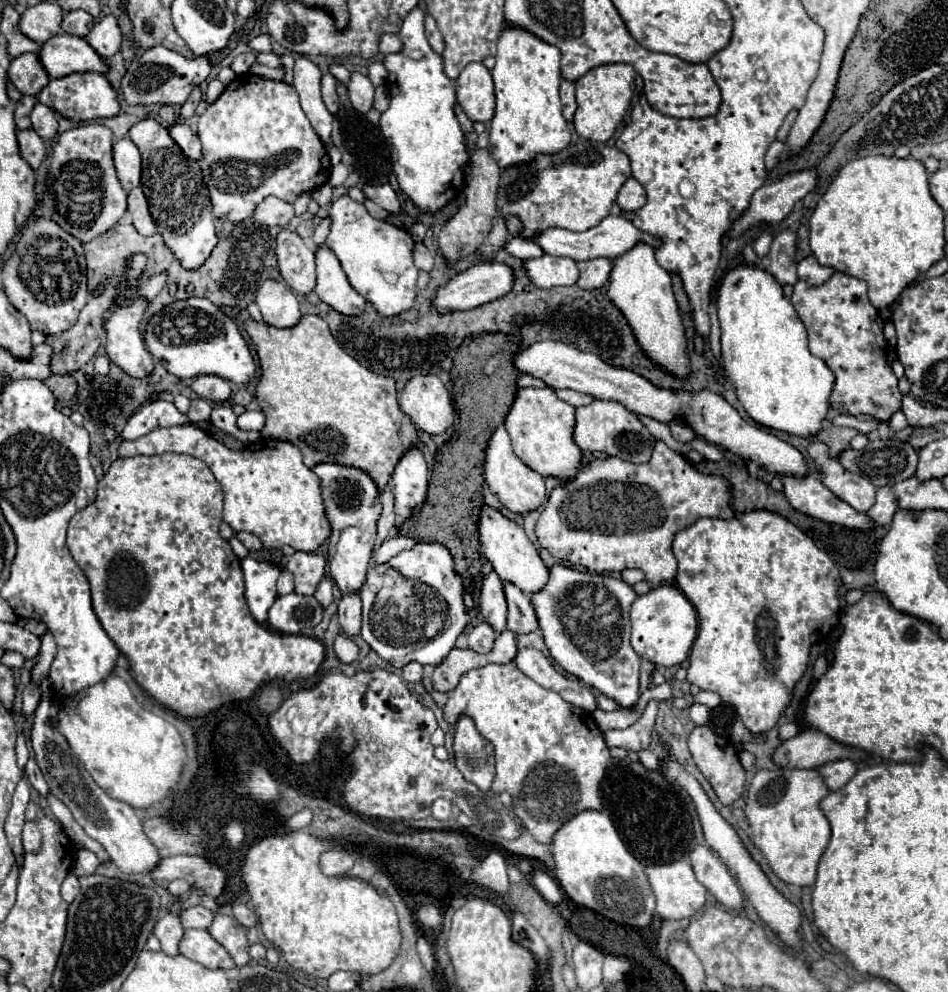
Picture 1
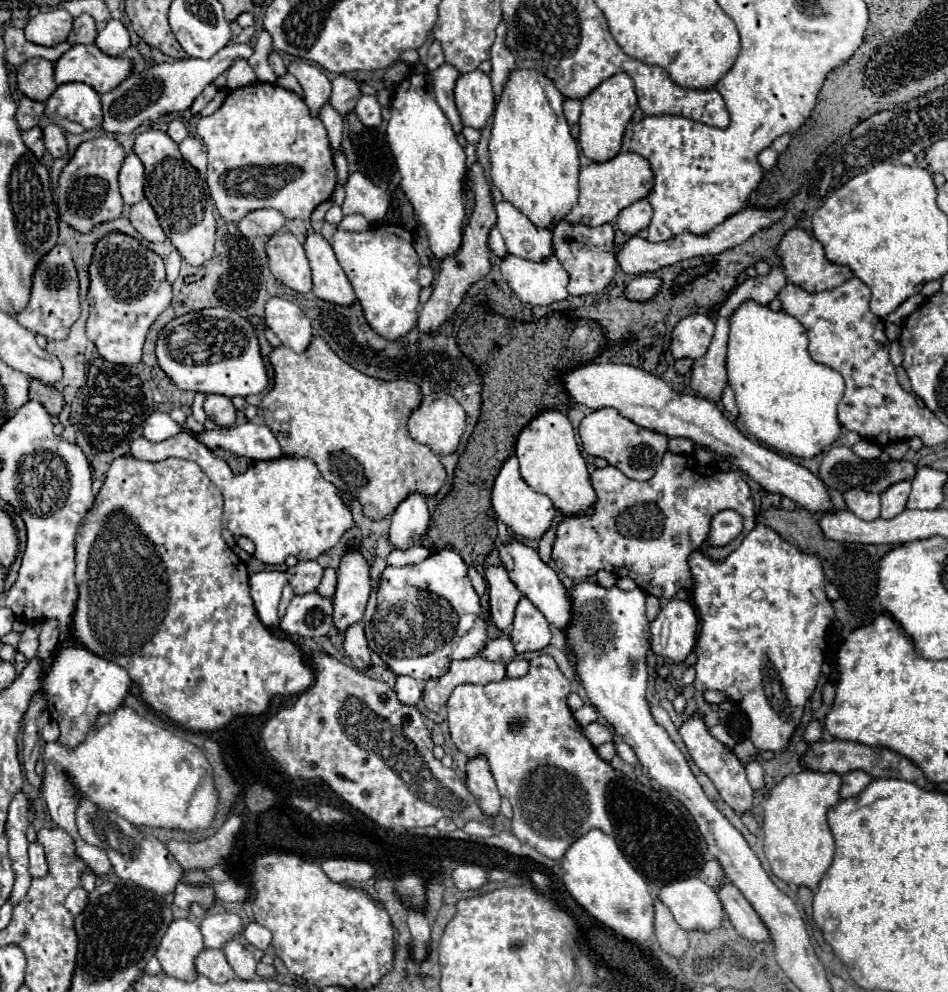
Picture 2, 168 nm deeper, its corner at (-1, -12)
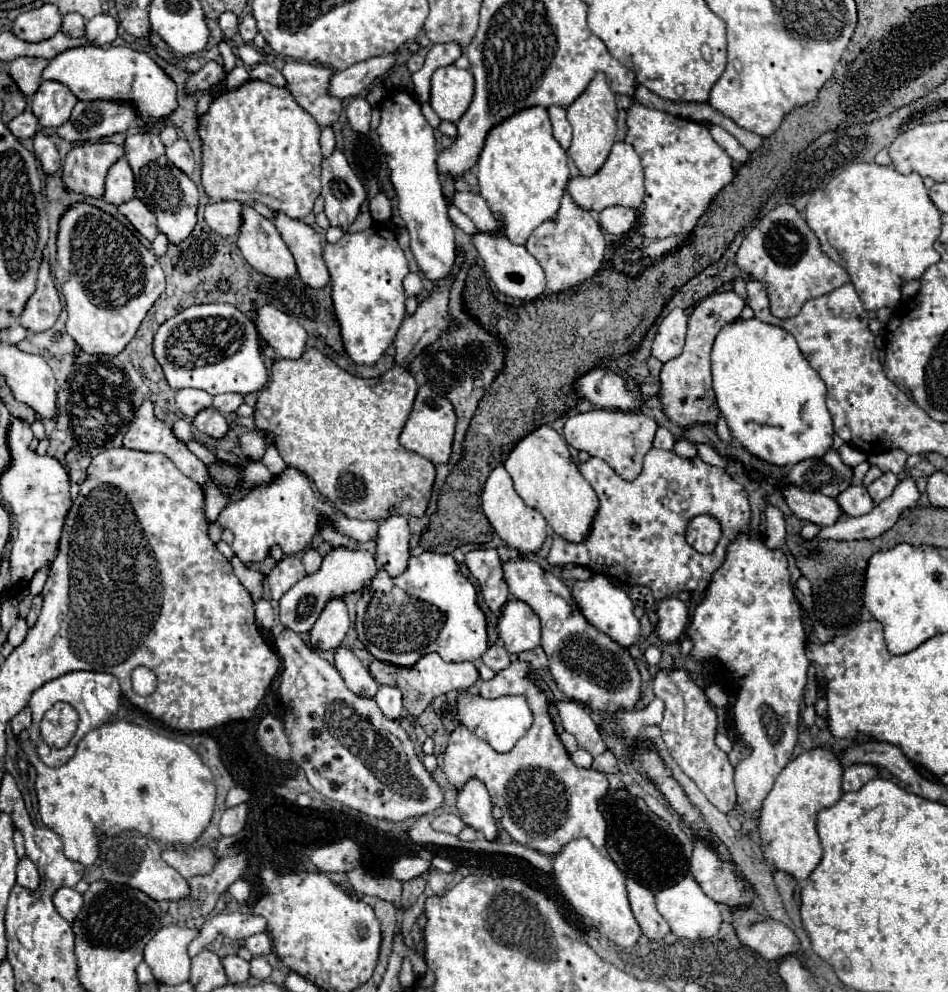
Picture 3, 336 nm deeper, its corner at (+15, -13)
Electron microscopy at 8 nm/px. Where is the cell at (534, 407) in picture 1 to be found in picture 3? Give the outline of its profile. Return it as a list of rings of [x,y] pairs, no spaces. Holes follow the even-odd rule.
[[[542,424],[526,434],[512,448],[504,468],[512,476],[518,496],[528,506],[536,508],[556,534],[564,536],[568,542],[584,540],[584,534],[588,534],[588,526],[592,524],[592,514],[596,512],[596,492],[580,476],[578,466],[568,452],[568,444],[552,426]]]

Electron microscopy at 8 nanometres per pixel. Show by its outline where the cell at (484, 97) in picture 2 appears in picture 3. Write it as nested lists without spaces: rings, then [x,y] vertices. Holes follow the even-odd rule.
[[[454,64],[452,66],[444,66],[440,70],[436,70],[436,74],[432,74],[432,92],[430,92],[430,106],[434,108],[434,112],[446,120],[446,122],[458,122],[464,112],[468,110],[470,102],[472,102],[472,94],[474,94],[474,78],[468,70],[460,70]]]

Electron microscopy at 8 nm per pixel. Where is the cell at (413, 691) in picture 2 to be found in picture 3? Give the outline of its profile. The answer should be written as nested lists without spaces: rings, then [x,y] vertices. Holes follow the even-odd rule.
[[[380,686],[376,692],[376,702],[386,718],[398,720],[402,714],[402,692],[396,686]]]

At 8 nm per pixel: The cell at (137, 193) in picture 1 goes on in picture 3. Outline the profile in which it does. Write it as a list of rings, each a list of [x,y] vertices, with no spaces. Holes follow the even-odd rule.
[[[132,198],[130,202],[124,202],[118,206],[118,212],[122,216],[128,218],[128,222],[146,238],[146,240],[154,240],[156,234],[158,234],[158,228],[156,228],[156,218],[152,218],[152,212],[138,200],[138,198]]]

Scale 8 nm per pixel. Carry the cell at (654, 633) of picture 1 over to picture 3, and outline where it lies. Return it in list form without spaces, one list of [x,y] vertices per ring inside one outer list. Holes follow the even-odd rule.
[[[678,598],[660,600],[656,616],[658,616],[658,624],[654,626],[654,632],[664,644],[676,642],[688,624],[688,608]]]

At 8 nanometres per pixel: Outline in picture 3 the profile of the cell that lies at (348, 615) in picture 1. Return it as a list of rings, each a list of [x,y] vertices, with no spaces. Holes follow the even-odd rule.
[[[338,646],[334,650],[334,666],[344,678],[346,686],[354,694],[364,694],[364,696],[374,696],[378,690],[378,682],[370,676],[368,668],[362,666],[362,662],[354,656],[354,652],[348,646]]]

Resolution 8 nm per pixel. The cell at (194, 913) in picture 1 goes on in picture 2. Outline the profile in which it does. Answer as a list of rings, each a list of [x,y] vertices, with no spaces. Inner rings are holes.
[[[210,913],[204,917],[200,929],[208,949],[222,949],[230,939],[244,931],[244,925],[234,913]]]

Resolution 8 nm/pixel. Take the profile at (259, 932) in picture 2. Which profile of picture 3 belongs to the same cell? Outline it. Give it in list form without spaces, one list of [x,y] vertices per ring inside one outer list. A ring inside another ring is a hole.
[[[254,934],[250,938],[244,940],[244,946],[254,954],[254,956],[260,956],[260,954],[268,954],[272,952],[272,946],[270,946],[270,938],[268,934]]]

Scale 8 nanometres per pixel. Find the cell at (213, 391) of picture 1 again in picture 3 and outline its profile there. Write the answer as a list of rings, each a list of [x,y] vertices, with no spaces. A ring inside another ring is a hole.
[[[204,408],[194,416],[192,422],[202,434],[208,434],[212,438],[224,438],[226,430],[228,430],[228,422],[226,418],[216,410],[216,408]]]

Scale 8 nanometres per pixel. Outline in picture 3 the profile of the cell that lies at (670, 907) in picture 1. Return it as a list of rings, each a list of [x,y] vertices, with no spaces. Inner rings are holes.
[[[686,876],[684,880],[676,882],[670,888],[664,888],[656,894],[656,910],[664,916],[664,920],[670,924],[672,934],[684,940],[702,940],[702,938],[712,938],[720,924],[722,924],[722,908],[708,898],[702,888],[696,884],[694,878]]]

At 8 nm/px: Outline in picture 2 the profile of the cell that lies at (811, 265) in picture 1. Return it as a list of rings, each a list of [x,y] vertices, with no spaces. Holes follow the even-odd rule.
[[[792,227],[784,233],[780,243],[776,245],[776,255],[782,263],[784,273],[786,273],[786,281],[802,287],[806,293],[822,293],[822,291],[838,287],[844,281],[854,277],[852,269],[848,269],[846,265],[838,265],[838,263],[828,261],[824,255],[822,243],[814,235],[806,233],[802,227]]]

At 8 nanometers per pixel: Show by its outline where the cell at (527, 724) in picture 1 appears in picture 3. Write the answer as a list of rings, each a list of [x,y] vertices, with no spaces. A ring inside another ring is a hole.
[[[512,662],[508,668],[500,670],[492,680],[482,682],[480,686],[480,696],[482,698],[500,698],[500,696],[524,696],[532,714],[534,714],[534,722],[530,726],[530,730],[516,742],[514,750],[510,750],[508,754],[500,754],[496,752],[488,742],[480,740],[474,732],[470,732],[466,726],[458,726],[452,734],[450,734],[450,742],[448,748],[444,752],[444,774],[448,778],[448,782],[456,788],[460,788],[470,776],[480,778],[492,798],[492,804],[496,804],[502,810],[502,818],[500,824],[502,828],[510,834],[510,838],[522,846],[534,848],[538,852],[544,854],[558,854],[562,850],[564,844],[568,844],[574,838],[588,838],[596,848],[604,848],[606,842],[606,820],[598,808],[598,800],[608,792],[608,780],[606,774],[594,770],[594,768],[580,768],[572,762],[570,754],[566,752],[564,744],[560,742],[554,724],[550,720],[548,714],[548,698],[544,694],[544,690],[534,684],[534,680],[530,678],[532,666],[528,662]]]

